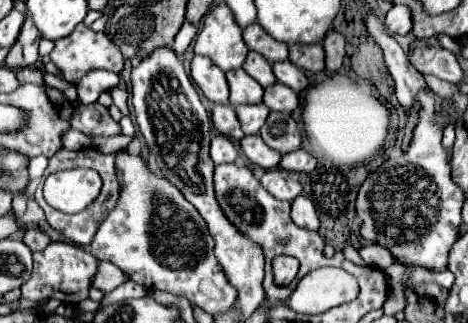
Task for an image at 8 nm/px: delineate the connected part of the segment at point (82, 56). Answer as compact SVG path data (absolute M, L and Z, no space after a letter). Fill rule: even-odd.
M80 23L68 37L62 37L56 41L54 51L50 53L50 59L60 69L62 77L72 85L80 83L80 79L92 69L106 69L106 71L120 73L124 67L124 55L118 51L118 47L104 33L94 33L84 23Z

